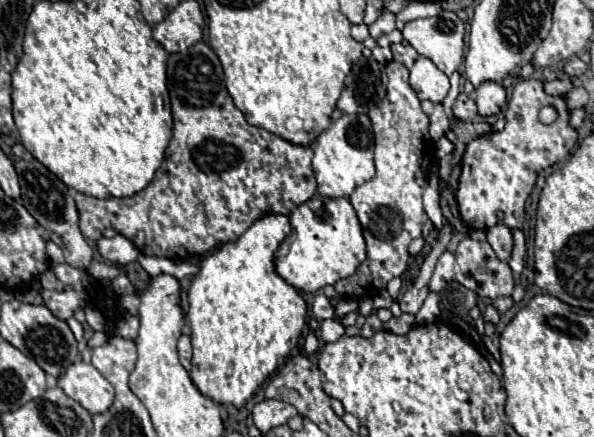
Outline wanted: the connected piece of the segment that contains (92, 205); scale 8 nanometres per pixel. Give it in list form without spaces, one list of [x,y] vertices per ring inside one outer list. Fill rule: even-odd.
[[[196,42],[186,54],[170,54],[168,90],[174,132],[166,148],[166,158],[156,170],[154,180],[142,192],[128,198],[98,200],[86,194],[74,196],[80,214],[78,224],[87,239],[97,241],[101,238],[109,222],[109,227],[126,236],[146,256],[186,260],[190,256],[204,256],[220,244],[238,240],[238,236],[266,214],[288,216],[298,204],[304,204],[316,194],[312,146],[292,144],[264,128],[250,126],[244,114],[234,106],[224,84],[222,64],[208,44]]]

